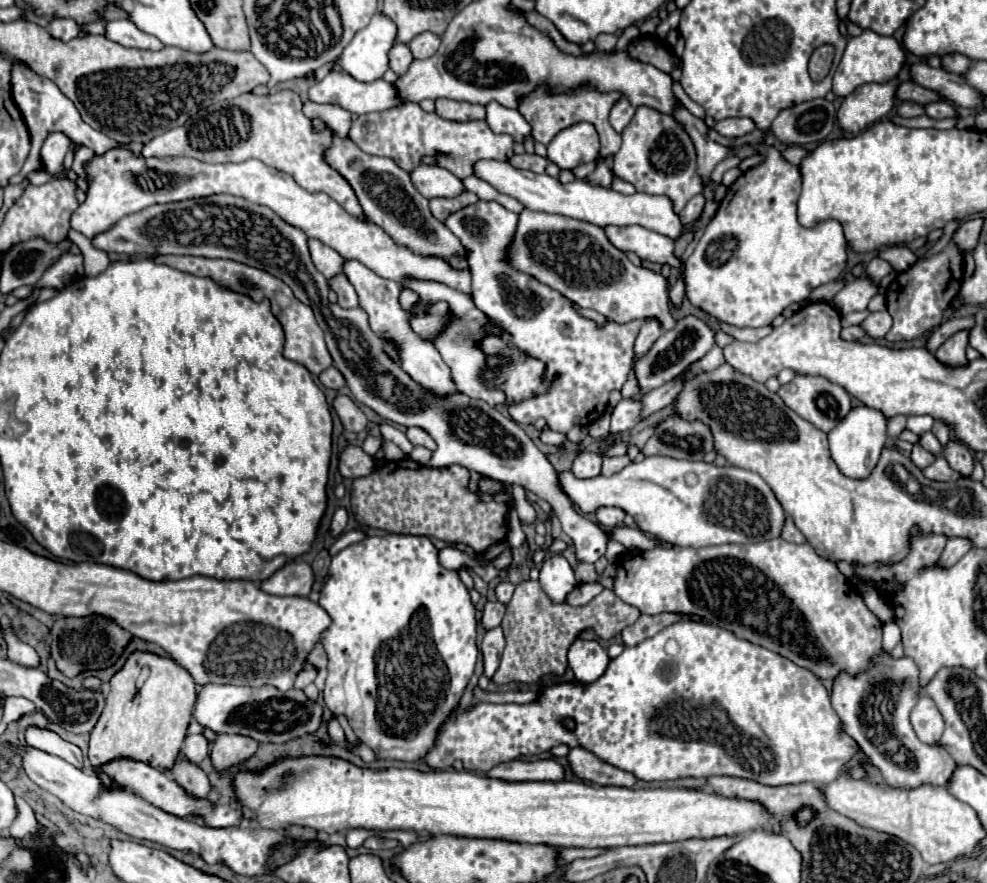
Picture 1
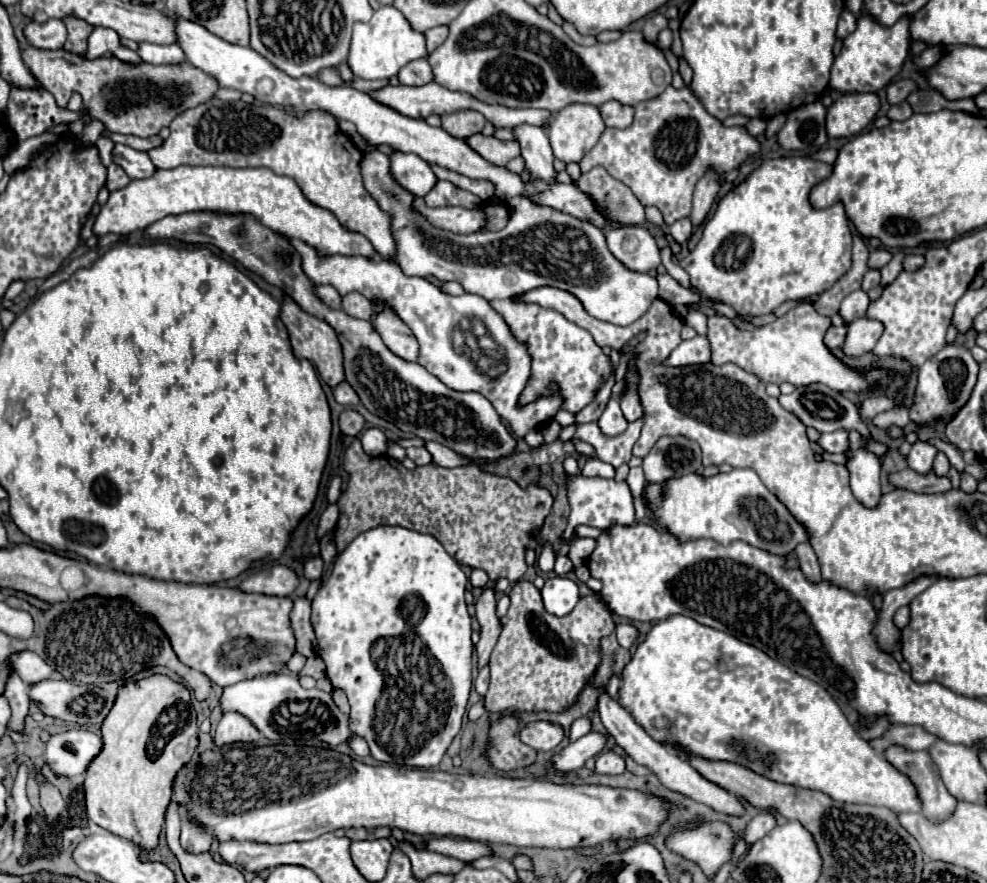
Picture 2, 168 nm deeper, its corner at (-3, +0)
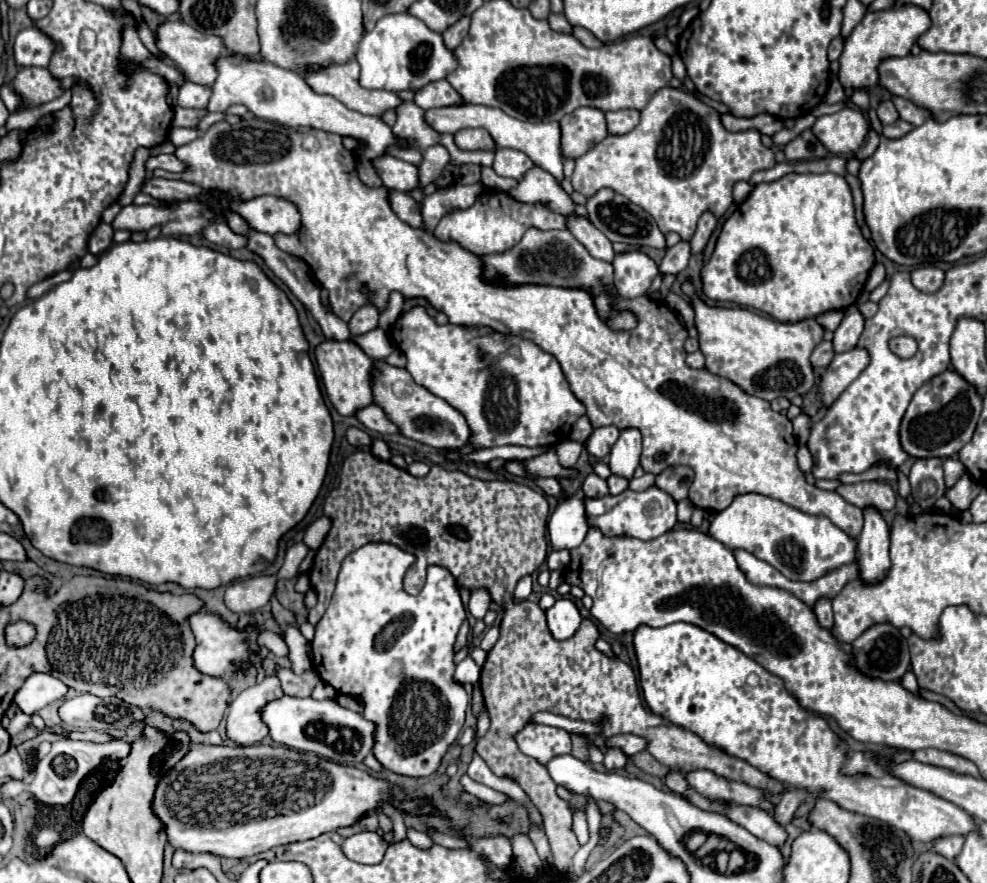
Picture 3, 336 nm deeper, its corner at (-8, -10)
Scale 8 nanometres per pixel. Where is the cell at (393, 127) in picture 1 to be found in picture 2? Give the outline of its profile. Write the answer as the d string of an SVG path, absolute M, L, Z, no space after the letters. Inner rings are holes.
M475 133L465 139L465 143L477 151L481 157L495 165L507 165L513 157L519 155L519 143L517 141L499 141L495 137L485 137L481 133Z

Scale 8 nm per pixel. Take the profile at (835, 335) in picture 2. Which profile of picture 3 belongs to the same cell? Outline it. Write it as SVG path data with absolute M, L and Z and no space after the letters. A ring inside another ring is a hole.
M822 341L810 355L810 363L814 369L824 369L828 367L828 363L832 361L834 351L832 351L832 343L830 341Z

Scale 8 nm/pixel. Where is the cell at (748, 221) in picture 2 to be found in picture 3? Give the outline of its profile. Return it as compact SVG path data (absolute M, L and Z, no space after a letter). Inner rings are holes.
M790 173L774 183L756 185L750 197L726 219L712 259L702 267L702 285L714 301L732 301L758 309L772 319L796 323L854 305L864 291L872 265L874 249L858 227L848 181L836 173Z

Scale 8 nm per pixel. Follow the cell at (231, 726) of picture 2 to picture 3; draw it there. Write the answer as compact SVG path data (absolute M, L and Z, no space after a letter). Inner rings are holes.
M266 675L256 685L244 689L232 703L228 711L228 737L238 745L260 743L268 735L260 711L266 703L284 697L280 681L276 675Z

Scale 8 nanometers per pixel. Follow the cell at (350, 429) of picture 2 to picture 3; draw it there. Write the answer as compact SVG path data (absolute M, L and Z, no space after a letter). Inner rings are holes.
M350 427L350 429L346 431L346 439L348 439L348 443L354 445L354 447L370 447L370 445L372 445L370 435L368 435L366 431L362 431L362 429L356 429L356 427Z

